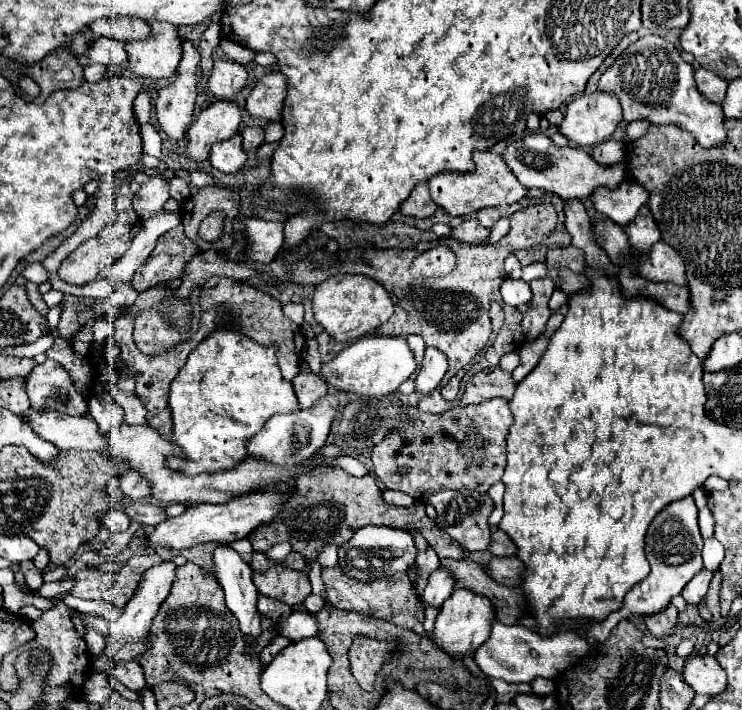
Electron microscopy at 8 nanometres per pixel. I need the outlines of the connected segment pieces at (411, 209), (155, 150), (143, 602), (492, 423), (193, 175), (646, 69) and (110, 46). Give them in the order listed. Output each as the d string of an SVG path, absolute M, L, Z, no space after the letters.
M420 183L412 193L410 197L402 203L400 207L400 213L406 215L406 217L418 217L418 219L426 219L426 217L432 217L436 211L436 205L434 201L430 199L430 193L428 193L428 183Z
M140 125L140 135L144 141L144 153L162 159L162 137L152 125Z
M162 561L158 567L152 567L150 571L146 571L146 575L142 577L142 583L138 585L138 591L130 597L130 601L124 607L124 613L120 615L118 621L114 621L110 625L110 633L106 637L106 649L104 655L94 659L94 667L98 671L104 671L110 675L110 685L112 689L118 689L122 683L110 673L112 665L116 659L138 659L142 655L142 651L146 649L146 631L150 631L152 619L160 607L160 603L166 599L166 595L170 593L172 581L176 577L176 565L172 561Z
M490 399L480 405L454 407L452 411L432 415L422 413L418 407L408 407L412 415L412 423L406 423L402 429L392 431L382 443L372 449L374 473L380 481L394 491L402 491L410 495L414 501L426 503L426 499L442 489L470 489L478 493L486 493L494 483L502 479L506 467L506 435L512 425L512 413L506 399Z
M188 171L188 175L190 175L190 185L194 185L194 187L212 185L212 177L202 173L202 171Z
M646 35L630 43L616 57L612 67L602 73L598 91L618 95L622 117L628 123L634 119L648 119L652 125L676 125L690 131L702 147L726 145L722 107L706 101L706 97L698 93L692 67L680 57L680 51L672 43L658 35Z
M98 37L90 43L90 47L82 53L76 55L80 65L92 65L92 63L102 63L102 65L122 65L126 63L126 51L124 45L116 39L108 39L108 37Z

